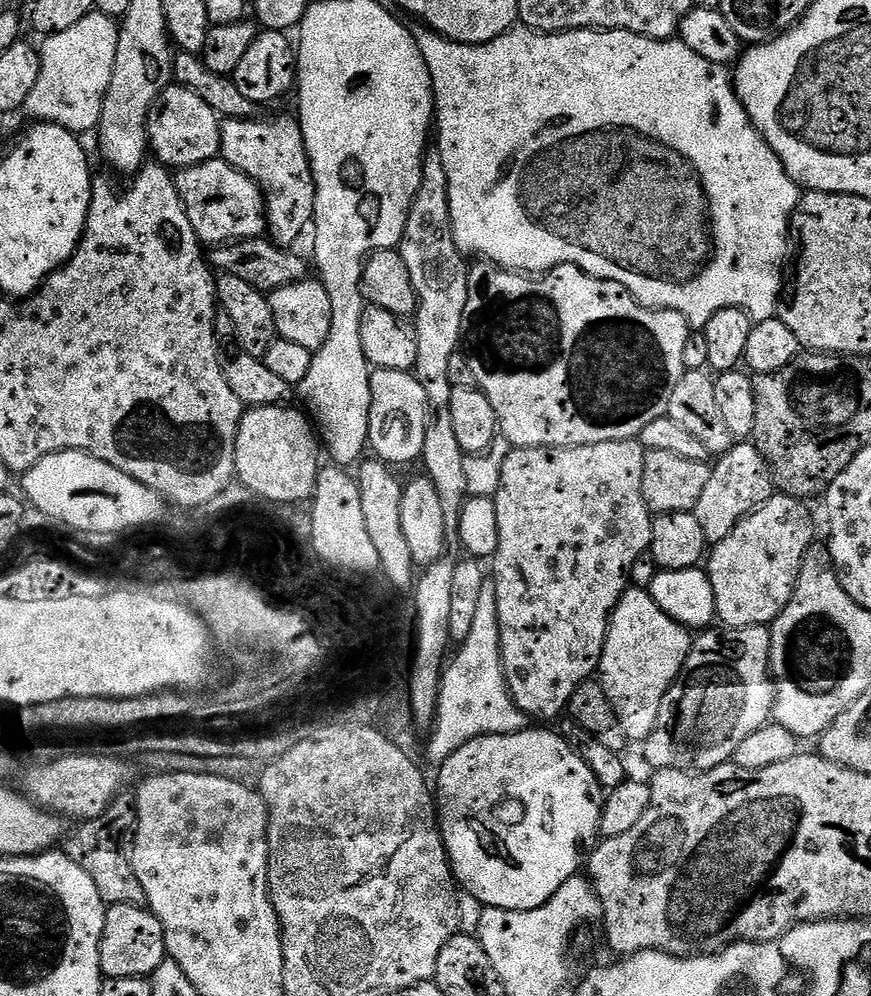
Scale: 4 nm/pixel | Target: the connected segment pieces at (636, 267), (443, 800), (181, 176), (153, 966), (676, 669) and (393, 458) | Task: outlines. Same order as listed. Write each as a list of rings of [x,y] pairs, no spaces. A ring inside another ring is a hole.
[[[516,26],[516,27],[513,27],[513,29],[512,29],[512,31],[510,31],[510,32],[504,32],[504,33],[503,33],[503,34],[502,34],[502,35],[501,35],[501,36],[499,36],[499,37],[498,37],[498,38],[494,38],[494,39],[493,39],[493,40],[491,40],[491,41],[490,41],[490,42],[486,42],[486,43],[485,43],[485,44],[457,44],[457,45],[455,45],[455,46],[452,46],[452,47],[449,47],[449,49],[450,49],[450,50],[449,50],[449,52],[444,52],[444,53],[442,53],[442,54],[441,54],[441,56],[440,56],[440,61],[438,61],[438,62],[437,62],[437,64],[436,64],[436,61],[435,61],[435,62],[432,62],[432,63],[429,63],[429,66],[428,66],[428,69],[429,69],[429,70],[430,70],[430,78],[431,78],[431,79],[432,79],[432,97],[433,97],[433,98],[435,98],[435,99],[436,99],[436,111],[435,111],[435,113],[434,113],[434,136],[435,136],[435,139],[436,139],[436,136],[437,136],[437,138],[438,138],[438,139],[440,139],[440,144],[438,144],[438,150],[439,150],[439,152],[440,152],[440,153],[441,153],[441,154],[442,154],[442,166],[446,166],[446,178],[447,178],[447,180],[449,180],[449,181],[450,181],[450,194],[451,194],[451,195],[452,195],[452,201],[451,201],[451,202],[450,202],[450,214],[451,214],[451,215],[452,215],[452,230],[453,230],[453,232],[455,232],[455,233],[456,233],[456,242],[457,242],[457,244],[459,244],[459,245],[460,245],[460,247],[461,247],[461,249],[464,249],[464,250],[467,250],[467,251],[468,251],[468,252],[469,252],[469,253],[471,253],[471,252],[470,252],[470,251],[472,251],[472,252],[477,252],[477,254],[478,254],[478,255],[480,255],[480,256],[477,256],[477,257],[480,257],[480,258],[483,258],[483,259],[484,259],[484,260],[485,260],[485,261],[488,261],[488,262],[491,262],[491,263],[493,263],[493,264],[495,264],[495,265],[497,265],[497,266],[499,266],[499,267],[501,267],[501,268],[503,268],[503,269],[505,269],[505,270],[511,270],[511,271],[513,271],[513,272],[523,272],[523,273],[525,273],[525,274],[539,274],[539,273],[542,273],[542,272],[549,272],[549,270],[550,270],[550,269],[551,269],[551,268],[556,268],[556,267],[558,267],[558,265],[560,265],[560,264],[573,264],[573,265],[574,265],[574,266],[578,266],[578,267],[579,267],[579,268],[580,268],[580,269],[582,269],[582,271],[584,271],[584,272],[588,272],[588,273],[589,273],[589,274],[590,274],[590,275],[591,275],[591,276],[597,276],[597,277],[598,277],[598,278],[602,278],[602,279],[603,279],[603,280],[613,280],[613,281],[614,281],[614,282],[618,282],[618,283],[619,283],[619,284],[621,284],[621,285],[622,285],[622,286],[623,286],[623,288],[624,288],[624,289],[625,289],[625,290],[626,290],[626,291],[628,291],[628,292],[630,292],[630,293],[631,293],[631,294],[632,294],[632,296],[633,296],[633,297],[634,297],[634,298],[635,298],[635,299],[636,299],[636,301],[638,301],[638,302],[639,302],[639,303],[640,303],[640,304],[645,304],[645,305],[646,305],[646,307],[647,307],[647,308],[669,308],[669,309],[670,309],[670,310],[674,310],[674,311],[675,311],[675,312],[680,312],[680,313],[681,313],[681,314],[682,314],[682,315],[684,315],[684,316],[685,316],[685,318],[687,318],[687,319],[688,319],[688,326],[689,326],[689,329],[692,329],[692,330],[702,330],[702,329],[704,329],[704,327],[705,327],[705,326],[706,326],[706,322],[710,322],[710,318],[714,318],[714,314],[718,314],[718,310],[726,310],[726,309],[727,309],[727,308],[742,308],[742,309],[743,309],[743,310],[744,310],[744,312],[745,312],[745,313],[746,313],[746,315],[748,315],[748,316],[749,316],[749,317],[750,317],[750,318],[751,318],[751,319],[752,319],[752,321],[753,321],[753,322],[755,322],[755,321],[757,321],[757,320],[770,320],[770,319],[773,319],[773,317],[775,317],[775,316],[776,316],[776,315],[777,315],[777,312],[778,312],[778,309],[779,309],[779,307],[780,307],[780,305],[781,305],[781,303],[782,303],[782,293],[783,293],[783,292],[784,292],[784,291],[785,291],[785,288],[786,288],[786,276],[785,276],[785,280],[784,280],[784,259],[786,259],[786,258],[787,258],[787,256],[788,256],[788,236],[789,236],[789,240],[790,240],[790,229],[791,229],[791,228],[792,228],[792,213],[793,213],[793,212],[795,212],[795,211],[796,211],[796,203],[797,203],[797,202],[798,202],[798,201],[799,201],[799,200],[800,200],[800,198],[801,198],[801,195],[802,195],[802,192],[801,192],[801,189],[800,189],[800,188],[799,188],[799,187],[798,187],[798,185],[797,185],[797,184],[796,184],[796,183],[795,183],[795,182],[793,182],[793,180],[792,180],[792,179],[791,179],[791,178],[790,178],[790,174],[789,174],[789,173],[788,173],[788,172],[787,172],[787,171],[786,171],[786,169],[785,169],[785,168],[784,168],[784,167],[783,167],[783,166],[782,166],[782,162],[781,162],[781,161],[780,161],[780,159],[778,159],[778,157],[777,157],[777,156],[776,156],[776,155],[775,155],[775,154],[774,154],[774,150],[773,150],[773,149],[772,149],[772,148],[771,148],[771,147],[770,147],[770,145],[768,145],[768,143],[767,143],[767,142],[765,142],[765,140],[764,140],[764,139],[762,139],[762,137],[760,137],[760,134],[759,134],[759,132],[757,132],[757,131],[756,131],[756,128],[755,128],[755,127],[754,127],[754,125],[752,125],[752,122],[751,122],[751,120],[749,120],[749,119],[748,119],[748,115],[747,115],[747,114],[746,114],[746,110],[745,110],[745,109],[744,109],[744,107],[743,107],[743,106],[742,106],[742,105],[740,105],[740,99],[739,99],[739,98],[737,98],[737,96],[736,96],[736,89],[735,89],[735,87],[734,87],[734,76],[733,76],[733,73],[732,73],[732,72],[731,72],[731,71],[729,71],[729,69],[728,69],[728,68],[727,68],[727,67],[725,67],[725,65],[723,65],[723,64],[715,64],[715,63],[714,63],[714,62],[710,62],[710,61],[709,61],[709,60],[707,60],[707,59],[706,59],[706,58],[702,58],[702,54],[694,54],[694,50],[690,50],[690,46],[686,46],[686,45],[685,45],[685,44],[684,44],[684,41],[683,41],[683,40],[681,40],[681,39],[679,39],[679,38],[669,38],[669,39],[667,39],[667,40],[651,40],[651,39],[650,39],[650,38],[646,38],[646,37],[645,37],[645,36],[639,36],[639,35],[638,35],[638,34],[634,34],[634,33],[633,33],[633,32],[627,32],[627,31],[626,31],[626,30],[618,30],[618,29],[617,29],[617,28],[610,28],[610,29],[607,29],[607,30],[597,30],[597,29],[595,29],[595,28],[578,28],[578,29],[576,29],[576,31],[575,31],[575,32],[557,32],[557,33],[555,33],[555,34],[545,34],[545,33],[543,33],[543,32],[537,32],[537,31],[535,31],[535,30],[533,30],[533,29],[531,29],[531,28],[525,28],[525,27],[523,27],[523,26]]]
[[[532,726],[522,732],[506,734],[505,736],[480,736],[477,740],[466,742],[466,746],[454,753],[449,760],[439,765],[440,777],[434,780],[434,799],[438,809],[440,833],[448,851],[448,863],[452,866],[452,875],[457,885],[463,891],[474,894],[478,902],[485,908],[501,908],[502,910],[534,910],[540,908],[562,886],[562,882],[577,875],[585,867],[586,857],[596,847],[601,839],[600,819],[604,809],[605,789],[600,789],[600,776],[590,766],[586,766],[584,759],[569,746],[567,739],[559,731],[543,732],[543,727]]]
[[[223,158],[207,160],[189,168],[179,169],[175,173],[176,189],[186,206],[186,214],[190,218],[190,226],[194,226],[194,234],[204,246],[227,246],[237,240],[255,240],[265,235],[268,227],[268,214],[265,211],[266,196],[255,180],[242,170],[236,169]]]
[[[114,904],[111,905],[104,913],[104,925],[102,926],[102,942],[100,943],[100,971],[105,977],[113,976],[114,978],[130,978],[131,976],[151,977],[154,970],[158,970],[158,966],[162,966],[162,962],[166,959],[164,950],[164,931],[162,930],[162,922],[158,922],[158,918],[147,908],[139,904]]]
[[[629,587],[612,611],[598,679],[629,741],[643,742],[654,730],[662,710],[662,698],[666,698],[666,690],[679,678],[692,641],[689,629],[670,619],[643,588]]]
[[[376,370],[371,378],[370,432],[373,437],[380,436],[379,459],[389,466],[419,461],[428,425],[428,399],[422,382],[412,372],[398,370]]]

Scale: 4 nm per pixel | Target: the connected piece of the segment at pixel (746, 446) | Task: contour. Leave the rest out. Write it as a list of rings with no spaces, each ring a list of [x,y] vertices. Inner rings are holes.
[[[736,442],[730,451],[719,457],[717,464],[711,465],[712,473],[710,482],[698,498],[696,517],[702,526],[702,534],[706,534],[709,545],[715,546],[738,526],[754,510],[758,510],[777,491],[775,480],[772,479],[772,471],[757,450],[756,445],[751,442]]]

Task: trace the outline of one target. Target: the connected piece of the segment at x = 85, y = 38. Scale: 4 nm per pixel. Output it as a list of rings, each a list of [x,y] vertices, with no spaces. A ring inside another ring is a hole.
[[[93,10],[93,12],[86,18],[82,18],[82,22],[77,22],[75,26],[70,26],[70,30],[62,30],[62,34],[54,34],[47,37],[43,41],[44,45],[39,45],[38,51],[40,54],[40,73],[38,74],[38,82],[34,82],[34,90],[30,90],[30,98],[26,98],[22,112],[23,115],[29,116],[29,121],[39,122],[42,124],[57,124],[66,129],[67,132],[75,132],[83,134],[83,132],[95,133],[100,126],[100,119],[102,118],[102,102],[106,98],[106,90],[110,86],[110,74],[114,70],[114,58],[118,50],[118,38],[120,37],[120,30],[117,21],[110,16],[104,16],[100,12]]]

